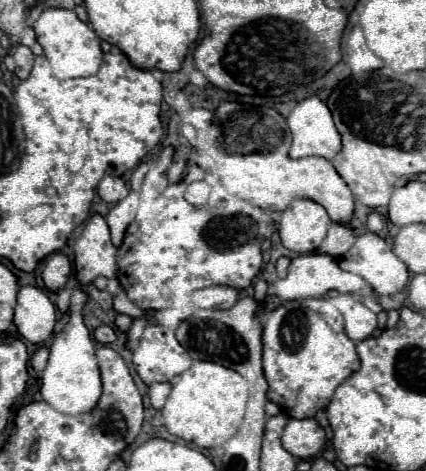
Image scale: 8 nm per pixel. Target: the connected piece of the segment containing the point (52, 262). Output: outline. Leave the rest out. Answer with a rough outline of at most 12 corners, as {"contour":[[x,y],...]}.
{"contour":[[61,252],[51,254],[42,272],[44,288],[64,288],[73,266]]}

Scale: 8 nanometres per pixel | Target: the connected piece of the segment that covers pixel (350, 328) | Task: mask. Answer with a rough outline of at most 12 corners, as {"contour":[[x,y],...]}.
{"contour":[[344,300],[346,336],[354,342],[372,336],[376,314],[364,304]]}

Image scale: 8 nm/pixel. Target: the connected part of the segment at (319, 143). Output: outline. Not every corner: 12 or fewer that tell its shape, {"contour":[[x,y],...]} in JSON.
{"contour":[[318,96],[286,122],[290,158],[338,154],[340,134]]}

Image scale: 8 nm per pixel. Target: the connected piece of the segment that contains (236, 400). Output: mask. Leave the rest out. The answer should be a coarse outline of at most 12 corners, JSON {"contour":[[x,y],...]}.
{"contour":[[214,362],[172,382],[172,436],[214,448],[236,434],[248,382]]}

